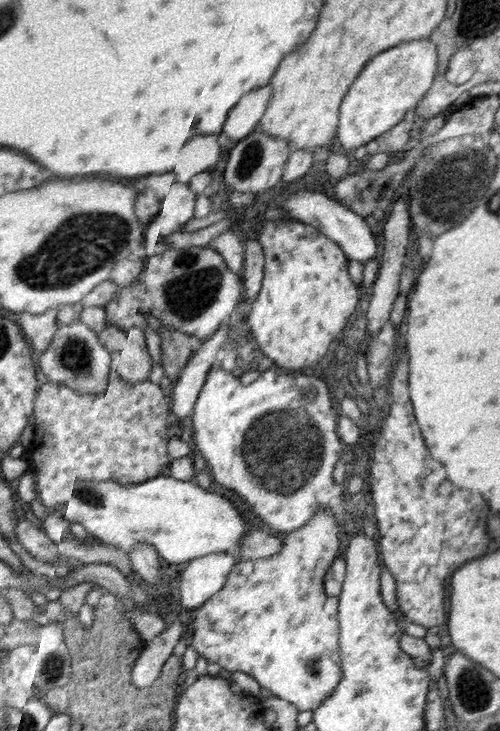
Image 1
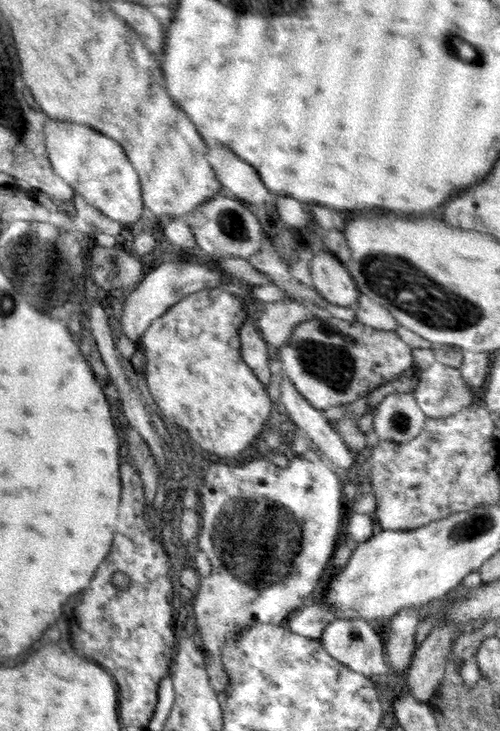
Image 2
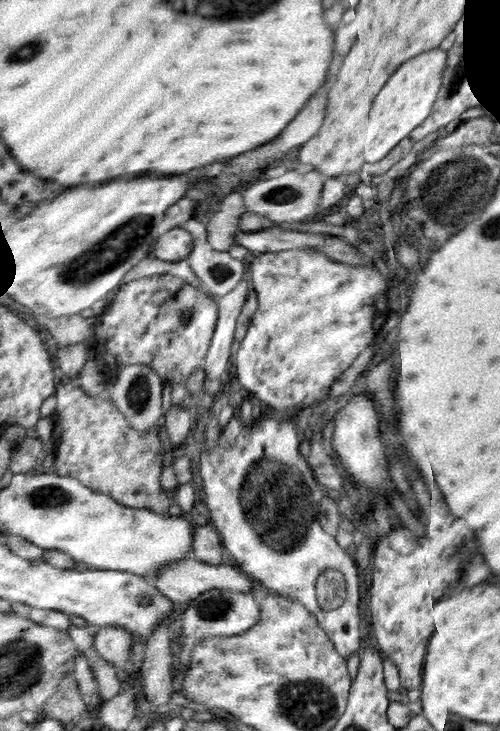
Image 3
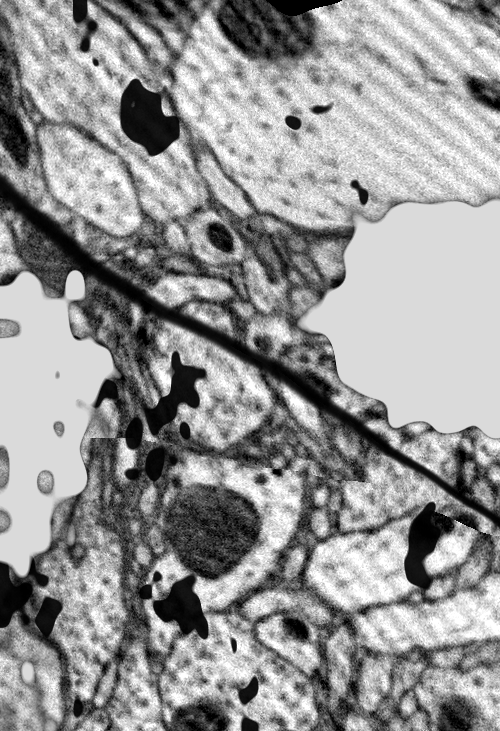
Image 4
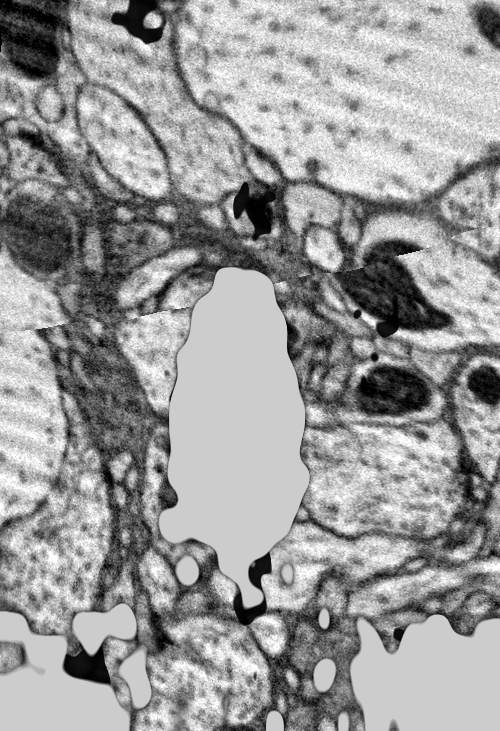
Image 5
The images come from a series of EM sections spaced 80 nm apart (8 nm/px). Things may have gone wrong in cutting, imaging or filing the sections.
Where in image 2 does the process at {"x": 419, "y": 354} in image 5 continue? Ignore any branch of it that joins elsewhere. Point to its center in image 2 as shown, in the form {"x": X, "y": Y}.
{"x": 474, "y": 366}

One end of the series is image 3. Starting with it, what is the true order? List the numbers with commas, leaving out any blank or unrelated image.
3, 4, 2, 1, 5

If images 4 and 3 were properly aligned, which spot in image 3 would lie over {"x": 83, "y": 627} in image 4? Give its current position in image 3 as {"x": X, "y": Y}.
{"x": 412, "y": 613}

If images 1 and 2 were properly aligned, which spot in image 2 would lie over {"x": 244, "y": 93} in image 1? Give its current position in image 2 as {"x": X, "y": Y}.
{"x": 240, "y": 161}

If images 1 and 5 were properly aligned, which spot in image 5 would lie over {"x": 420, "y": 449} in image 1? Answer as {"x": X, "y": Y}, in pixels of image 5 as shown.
{"x": 64, "y": 487}

